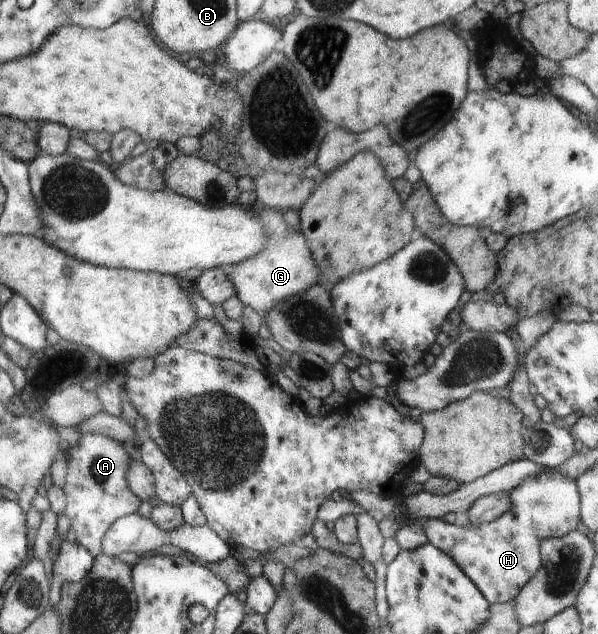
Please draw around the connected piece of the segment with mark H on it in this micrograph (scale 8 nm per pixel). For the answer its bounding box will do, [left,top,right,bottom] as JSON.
[402,469,581,606]

